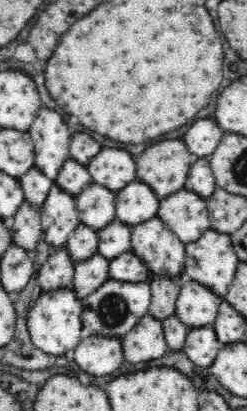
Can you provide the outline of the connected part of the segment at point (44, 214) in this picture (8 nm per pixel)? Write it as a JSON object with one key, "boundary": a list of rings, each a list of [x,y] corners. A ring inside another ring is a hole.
{"boundary":[[[55,182],[47,201],[40,211],[40,222],[44,231],[44,240],[48,243],[50,251],[60,251],[65,248],[67,239],[81,223],[76,198],[65,193]]]}

